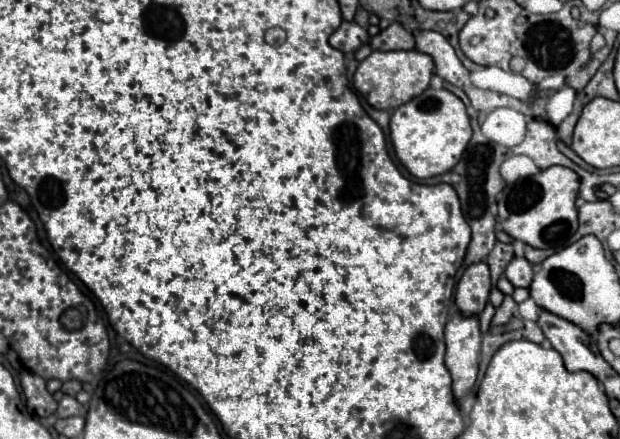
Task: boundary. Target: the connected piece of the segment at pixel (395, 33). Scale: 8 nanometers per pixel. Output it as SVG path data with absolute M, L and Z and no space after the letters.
M392 23L376 37L370 39L374 51L394 51L394 49L414 49L414 35L406 31L400 23Z

